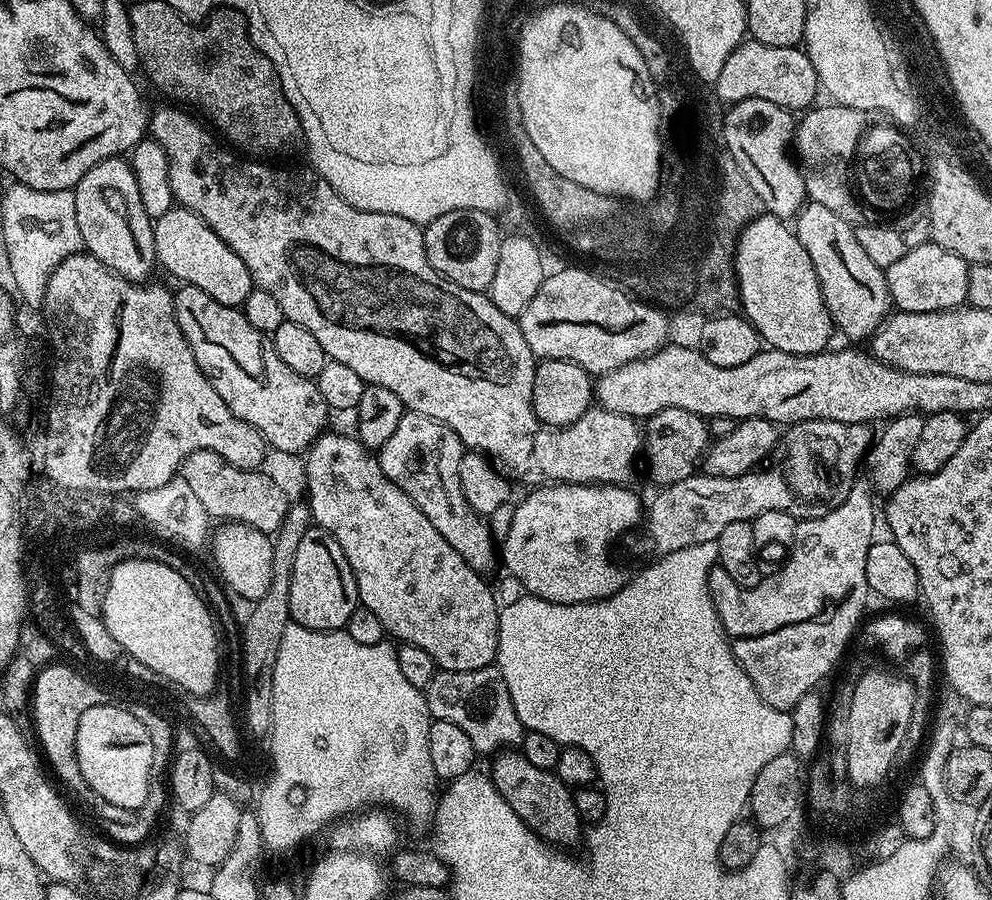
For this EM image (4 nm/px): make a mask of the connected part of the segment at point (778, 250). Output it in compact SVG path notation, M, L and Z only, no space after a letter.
M765 214L746 225L736 241L734 263L739 307L747 320L758 329L765 345L795 356L812 356L829 347L828 339L832 332L834 336L834 325L818 286L818 274L814 274L814 262L810 262L810 254L806 254L802 242L798 242L795 231L785 221Z

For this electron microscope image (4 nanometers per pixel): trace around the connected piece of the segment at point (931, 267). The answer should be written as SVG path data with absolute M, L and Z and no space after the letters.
M931 242L914 246L884 273L893 305L902 312L950 312L968 299L969 263L958 254Z

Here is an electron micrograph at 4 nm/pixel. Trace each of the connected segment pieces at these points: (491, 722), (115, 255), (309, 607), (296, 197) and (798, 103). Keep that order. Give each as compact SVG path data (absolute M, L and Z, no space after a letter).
M488 665L482 670L472 671L446 671L441 669L437 671L430 686L425 689L425 700L433 719L453 722L454 725L462 727L462 730L469 735L471 742L481 755L490 754L519 747L524 740L526 726L522 724L523 717L521 713L514 710L514 704L510 699L509 688L505 680L501 677L500 669L495 665Z
M111 156L108 160L98 162L76 183L74 189L74 214L78 218L78 230L82 234L82 242L87 255L98 258L112 272L122 278L144 282L152 271L157 271L156 251L154 250L153 217L146 214L142 206L142 194L138 190L138 178L134 174L131 163L120 156Z
M319 526L306 530L302 542L298 542L298 554L294 554L294 570L290 578L290 620L310 630L319 632L338 632L347 625L350 614L358 607L360 595L356 589L356 573L346 562L346 554L342 554L342 546L334 542L330 533Z
M172 107L176 108L160 108L157 112L155 109L151 113L150 136L164 147L168 155L170 186L175 203L181 208L189 208L194 214L198 214L198 218L202 218L202 222L206 222L206 226L210 226L210 230L214 230L214 234L218 234L218 238L222 238L222 242L226 242L226 246L230 246L230 250L234 250L234 254L242 258L246 270L250 270L253 285L266 290L266 294L270 294L270 298L274 298L278 306L282 306L284 319L298 326L306 326L306 330L310 330L310 334L318 338L329 360L342 362L342 366L354 370L354 374L358 374L358 378L362 378L365 384L386 386L386 390L391 390L392 393L398 394L398 398L402 398L407 411L426 414L450 426L450 430L458 434L465 449L480 452L488 457L500 475L508 477L509 481L517 485L520 483L528 484L527 486L550 484L623 484L628 486L633 483L631 480L636 472L636 459L639 456L641 459L642 449L646 444L646 436L641 425L640 428L636 425L639 424L637 417L593 406L586 414L582 414L582 418L578 418L578 422L568 424L564 428L552 428L542 423L532 405L534 374L538 360L533 356L530 346L526 346L526 338L522 338L519 323L513 317L502 314L502 310L498 310L498 306L494 306L494 302L485 293L466 290L450 282L442 274L438 274L426 258L424 228L421 225L410 222L410 218L398 218L398 214L378 214L350 206L350 202L346 202L346 198L342 198L338 190L334 190L334 186L330 186L330 182L323 180L319 172L311 167L271 168L268 165L271 163L261 162L256 158L241 158L235 151L225 147L207 127L204 129L194 117L187 116L184 113L187 111L183 107Z
M751 38L745 39L734 54L726 58L714 81L714 88L715 99L728 106L750 98L762 98L766 102L774 102L774 106L787 108L793 114L812 108L817 103L816 92L821 91L820 79L807 52L799 47L766 46Z

